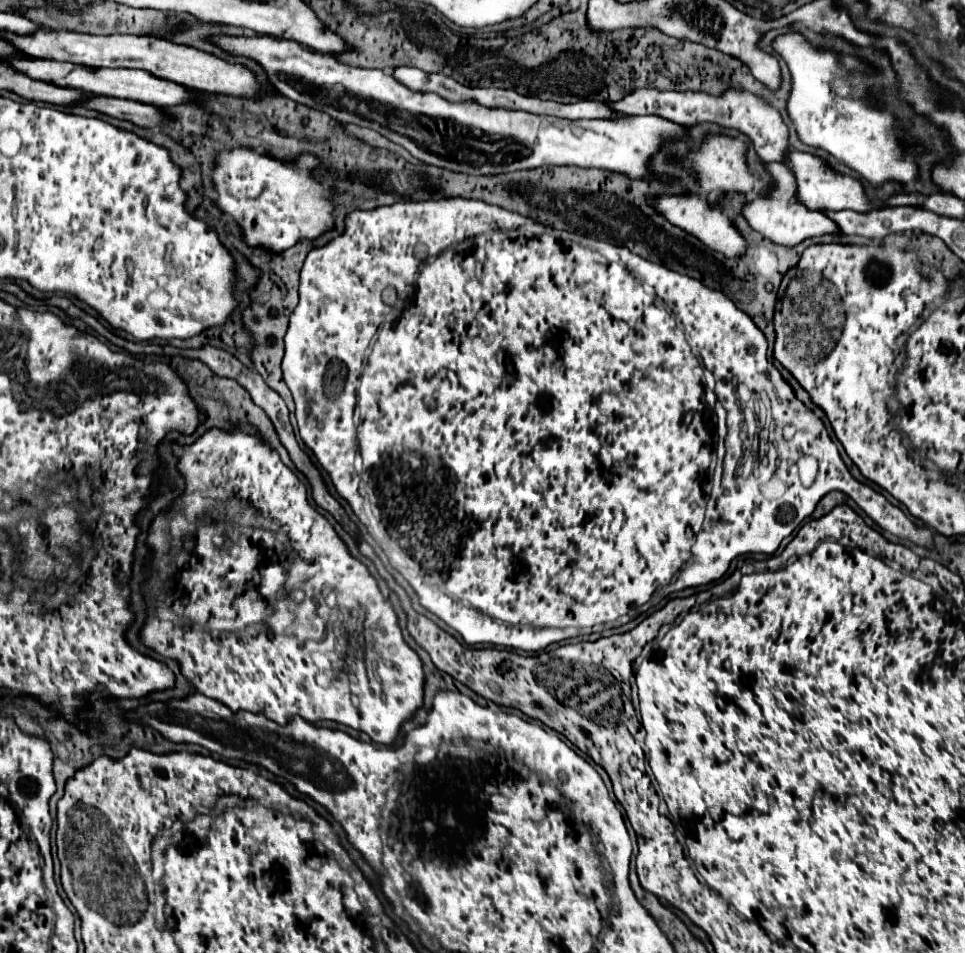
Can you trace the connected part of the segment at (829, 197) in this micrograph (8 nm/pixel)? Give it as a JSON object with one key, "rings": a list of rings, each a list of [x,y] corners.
{"rings":[[[788,150],[784,164],[788,170],[792,170],[796,178],[796,200],[806,206],[808,210],[818,210],[818,212],[838,212],[838,210],[856,210],[856,212],[868,212],[872,206],[864,198],[864,188],[858,180],[846,178],[842,174],[836,174],[830,170],[820,158],[808,154],[808,152],[798,152],[798,150]]]}

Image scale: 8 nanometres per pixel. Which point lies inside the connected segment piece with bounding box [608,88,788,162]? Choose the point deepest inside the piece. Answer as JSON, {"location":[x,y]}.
{"location":[741,111]}

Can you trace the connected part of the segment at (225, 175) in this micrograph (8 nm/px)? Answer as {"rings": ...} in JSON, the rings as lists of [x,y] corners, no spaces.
{"rings":[[[246,148],[222,152],[216,160],[216,204],[224,214],[236,218],[244,228],[244,238],[250,246],[264,246],[274,252],[284,252],[300,238],[318,238],[334,226],[330,192],[310,174],[316,168],[316,158],[300,156],[294,164],[286,164]]]}

